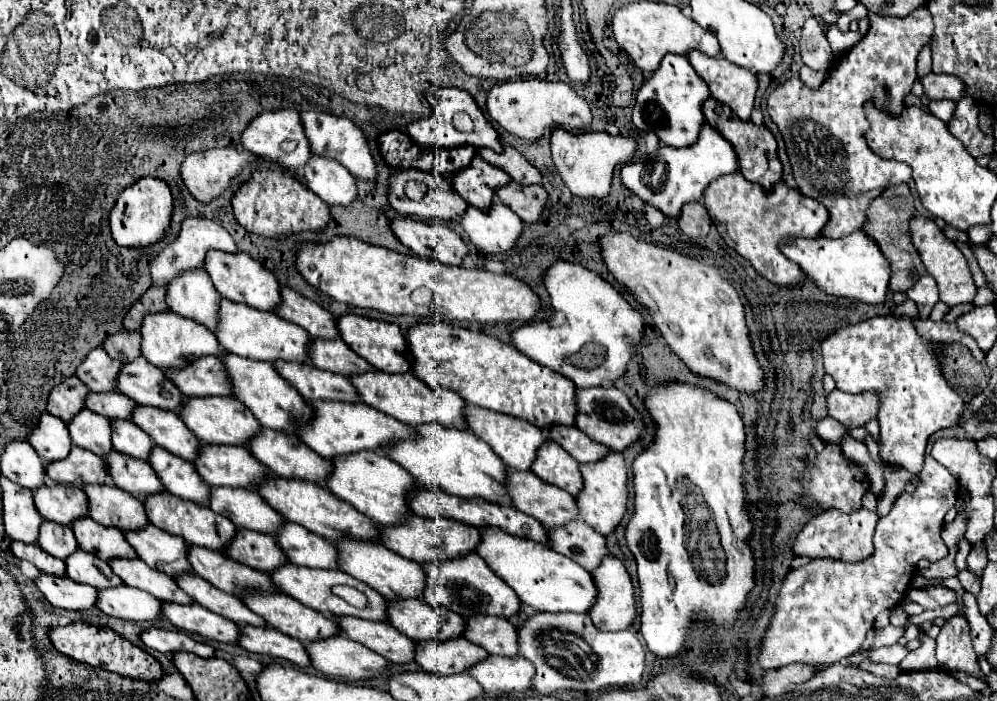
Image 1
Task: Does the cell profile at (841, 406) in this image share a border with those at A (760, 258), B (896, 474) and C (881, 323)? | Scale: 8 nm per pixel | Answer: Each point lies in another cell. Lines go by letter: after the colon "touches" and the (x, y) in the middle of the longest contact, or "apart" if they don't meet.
A: apart
B: apart
C: touches (863, 393)

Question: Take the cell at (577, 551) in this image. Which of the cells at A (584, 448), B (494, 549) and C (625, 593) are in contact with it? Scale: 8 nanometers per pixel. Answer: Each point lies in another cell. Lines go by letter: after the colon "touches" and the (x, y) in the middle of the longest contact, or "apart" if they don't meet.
A: apart
B: touches (569, 558)
C: touches (600, 562)

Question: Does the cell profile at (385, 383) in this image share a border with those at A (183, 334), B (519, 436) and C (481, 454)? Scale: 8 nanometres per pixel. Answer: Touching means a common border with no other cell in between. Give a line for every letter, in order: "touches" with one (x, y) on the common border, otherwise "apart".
A: apart
B: touches (465, 418)
C: touches (440, 424)

